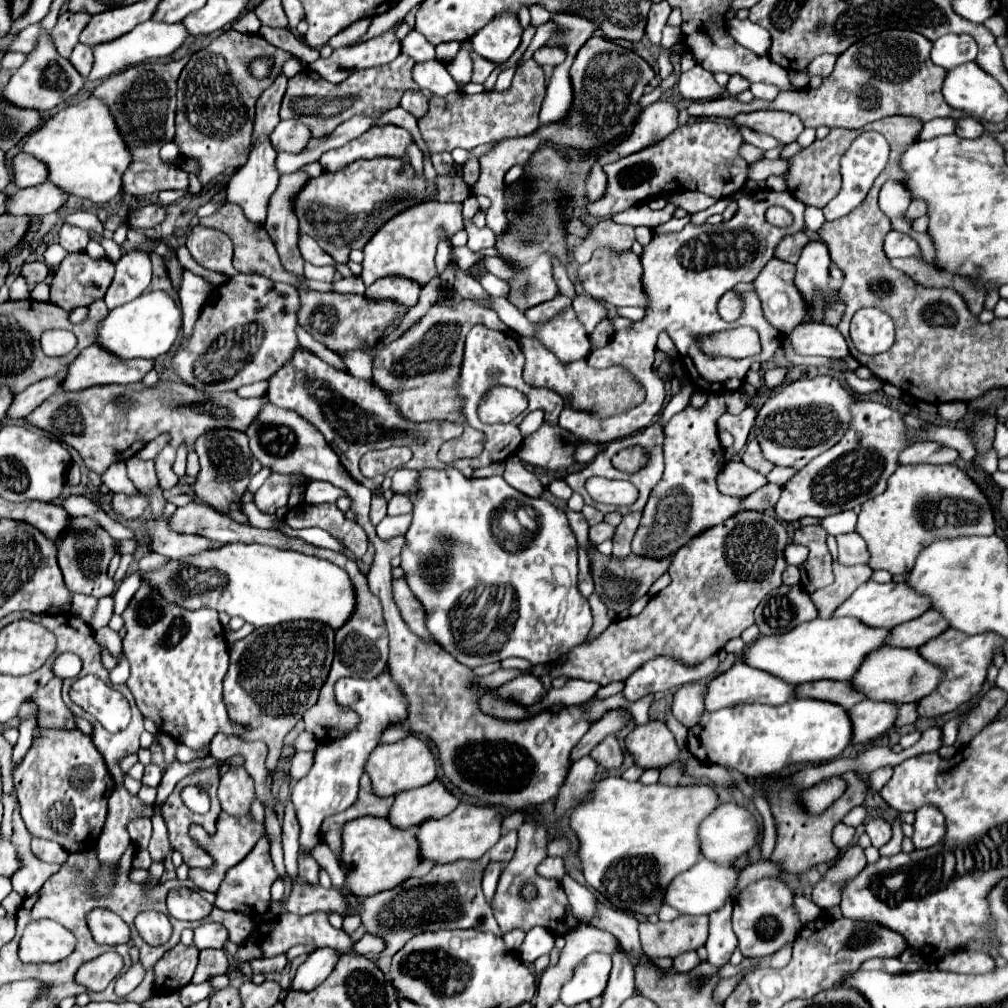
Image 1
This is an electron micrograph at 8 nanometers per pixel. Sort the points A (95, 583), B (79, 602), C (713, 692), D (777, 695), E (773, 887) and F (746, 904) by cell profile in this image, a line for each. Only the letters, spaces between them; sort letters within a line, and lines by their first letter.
A
B
C D
E F

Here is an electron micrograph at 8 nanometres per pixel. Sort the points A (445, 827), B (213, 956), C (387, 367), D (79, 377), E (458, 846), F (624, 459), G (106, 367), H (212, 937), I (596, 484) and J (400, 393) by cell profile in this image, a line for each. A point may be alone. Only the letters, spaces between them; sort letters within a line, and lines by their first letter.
A E
B
C J
D G
F
H
I

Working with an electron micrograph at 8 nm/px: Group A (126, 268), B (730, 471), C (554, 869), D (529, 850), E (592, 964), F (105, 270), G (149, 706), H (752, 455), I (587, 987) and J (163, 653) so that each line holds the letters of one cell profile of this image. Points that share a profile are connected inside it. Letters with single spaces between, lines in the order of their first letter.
A
B
C
D
E I
F
G J
H

